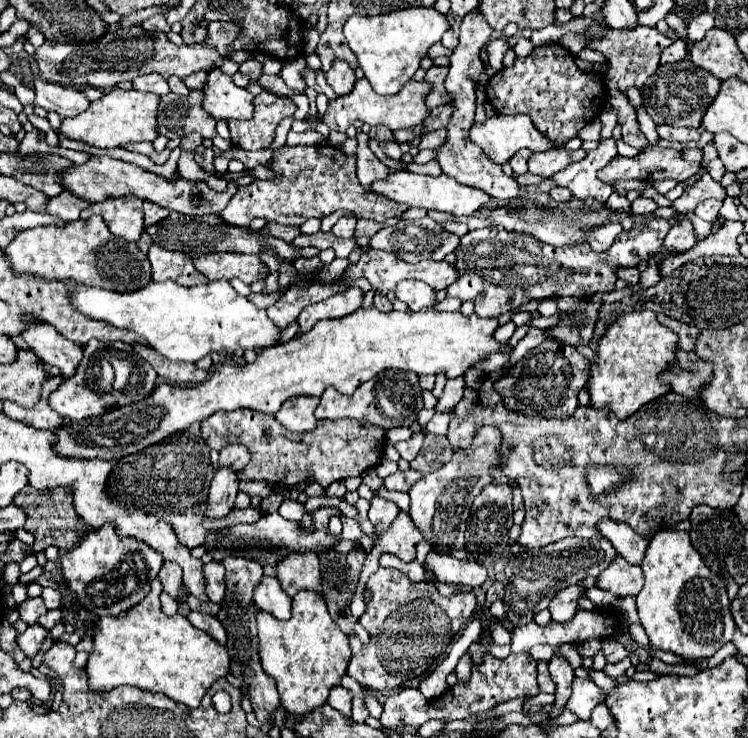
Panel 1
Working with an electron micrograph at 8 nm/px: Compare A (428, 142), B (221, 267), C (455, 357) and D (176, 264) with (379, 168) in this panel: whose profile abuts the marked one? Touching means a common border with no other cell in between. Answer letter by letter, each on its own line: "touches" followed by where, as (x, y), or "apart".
A: apart
B: apart
C: apart
D: apart

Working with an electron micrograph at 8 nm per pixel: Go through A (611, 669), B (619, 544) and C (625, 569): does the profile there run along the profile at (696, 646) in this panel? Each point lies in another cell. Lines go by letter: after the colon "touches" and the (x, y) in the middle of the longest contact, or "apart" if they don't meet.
A: apart
B: touches (644, 552)
C: touches (643, 579)

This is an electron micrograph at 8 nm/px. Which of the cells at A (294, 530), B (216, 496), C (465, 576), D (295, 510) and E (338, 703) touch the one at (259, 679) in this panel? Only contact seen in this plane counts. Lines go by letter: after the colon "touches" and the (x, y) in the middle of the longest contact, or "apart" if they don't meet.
A: touches (244, 557)
B: apart
C: apart
D: apart
E: apart

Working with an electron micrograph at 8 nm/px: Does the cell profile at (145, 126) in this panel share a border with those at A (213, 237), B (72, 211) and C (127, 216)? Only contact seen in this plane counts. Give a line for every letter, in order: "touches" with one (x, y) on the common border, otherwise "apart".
A: apart
B: apart
C: apart

